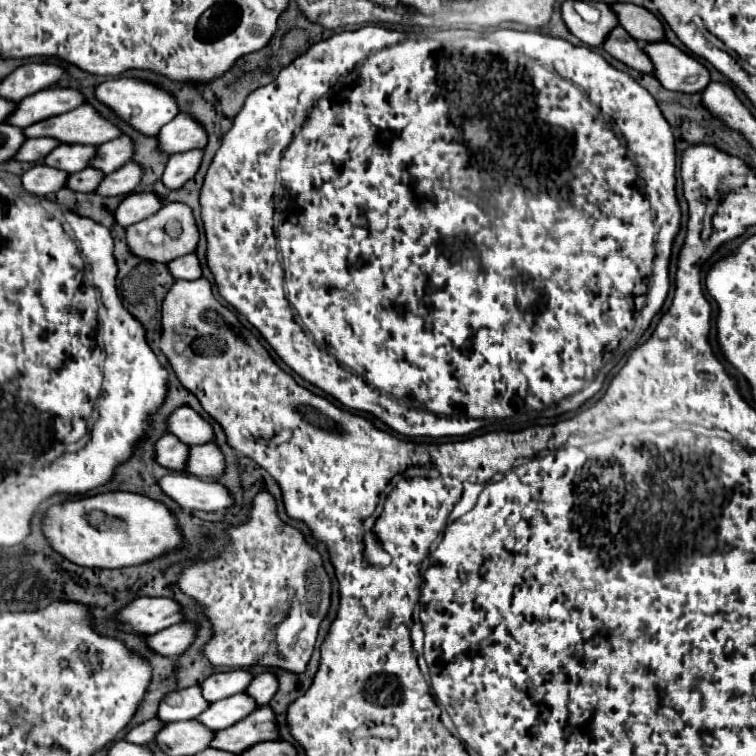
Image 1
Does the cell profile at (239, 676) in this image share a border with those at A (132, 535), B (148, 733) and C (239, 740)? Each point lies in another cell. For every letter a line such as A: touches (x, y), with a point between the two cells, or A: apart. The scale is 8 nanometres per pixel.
A: apart
B: apart
C: apart

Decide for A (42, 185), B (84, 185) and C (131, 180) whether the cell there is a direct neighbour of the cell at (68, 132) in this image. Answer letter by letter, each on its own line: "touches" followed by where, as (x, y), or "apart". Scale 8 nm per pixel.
A: apart
B: apart
C: apart

